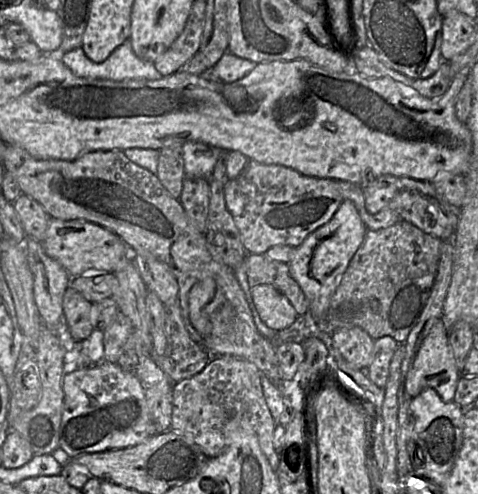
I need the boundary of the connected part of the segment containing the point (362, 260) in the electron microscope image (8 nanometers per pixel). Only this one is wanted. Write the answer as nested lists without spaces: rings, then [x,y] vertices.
[[[400,221],[390,227],[387,227],[382,230],[378,231],[367,231],[367,234],[365,236],[365,239],[363,243],[361,244],[360,248],[358,251],[355,253],[353,258],[351,259],[343,277],[334,291],[333,295],[330,298],[330,303],[328,309],[325,311],[325,313],[322,315],[320,319],[315,319],[311,312],[308,310],[303,316],[297,317],[296,321],[290,325],[287,329],[281,332],[277,332],[273,339],[271,339],[271,343],[274,347],[279,347],[284,344],[289,344],[289,343],[299,343],[302,344],[306,342],[309,339],[312,338],[318,338],[321,339],[326,346],[328,347],[328,353],[329,350],[331,349],[331,338],[332,335],[337,331],[341,329],[347,329],[347,328],[352,328],[352,327],[359,327],[362,330],[364,330],[368,335],[375,341],[379,338],[382,337],[391,337],[393,338],[398,344],[404,344],[405,341],[407,340],[410,332],[412,329],[418,324],[420,317],[428,303],[430,293],[432,286],[435,281],[436,273],[437,273],[437,268],[438,268],[438,262],[440,259],[440,252],[441,252],[441,242],[442,240],[427,234],[417,228],[416,226],[412,225],[409,222],[406,221]]]

